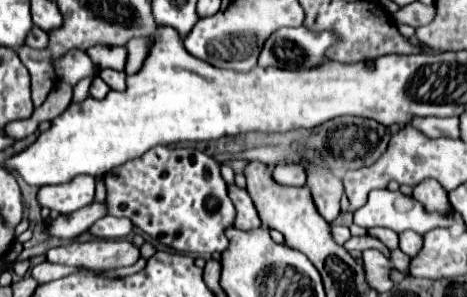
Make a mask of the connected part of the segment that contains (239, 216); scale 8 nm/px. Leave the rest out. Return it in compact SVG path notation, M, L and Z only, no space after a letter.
M228 185L228 195L236 207L236 219L234 219L234 227L236 229L252 229L252 227L258 227L260 225L260 219L258 219L258 213L246 193L246 189L240 189L236 185Z

